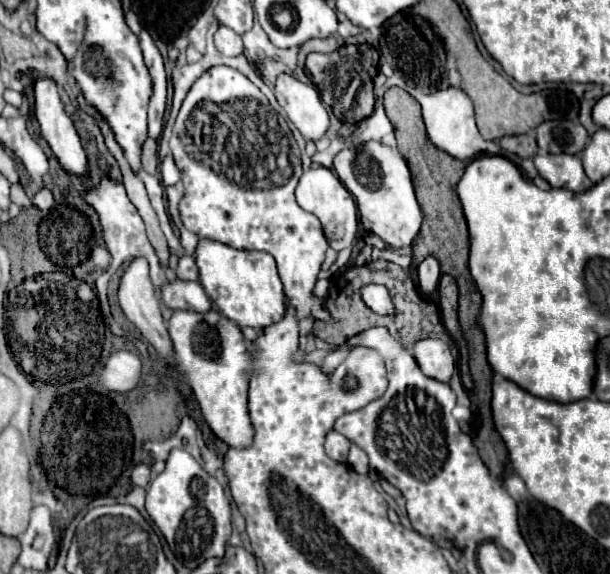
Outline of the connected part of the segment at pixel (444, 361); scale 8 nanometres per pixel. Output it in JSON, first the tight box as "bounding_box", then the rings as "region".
{"bounding_box":[413,338,455,382],"region":[[[423,338],[413,346],[413,356],[425,376],[439,382],[451,380],[455,372],[455,362],[447,342],[439,338]]]}

